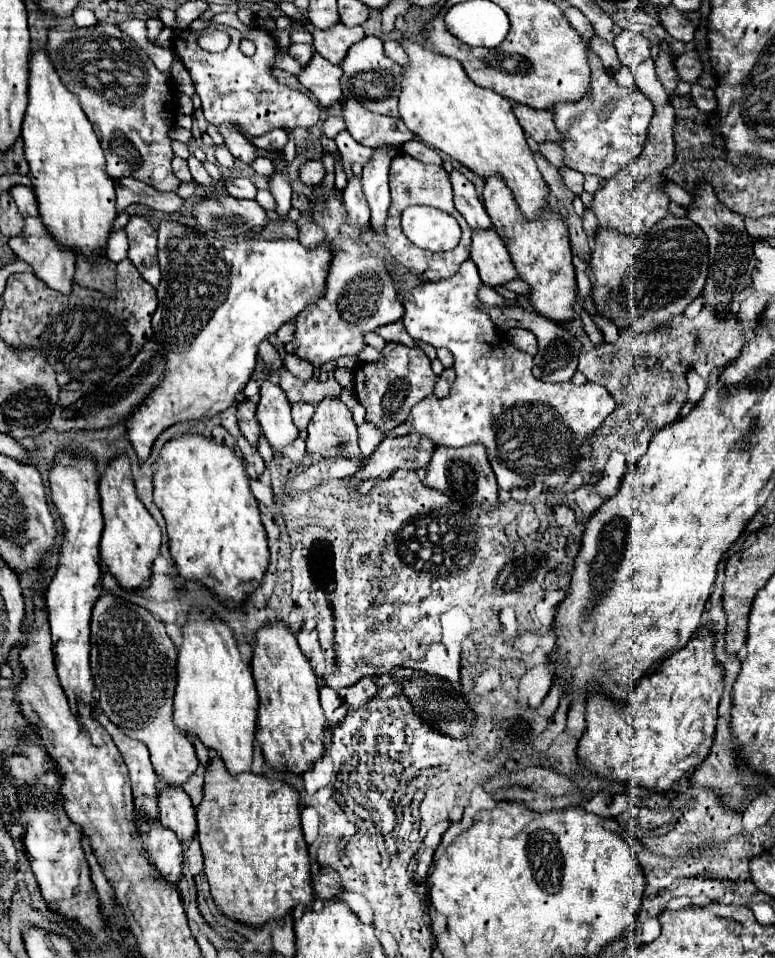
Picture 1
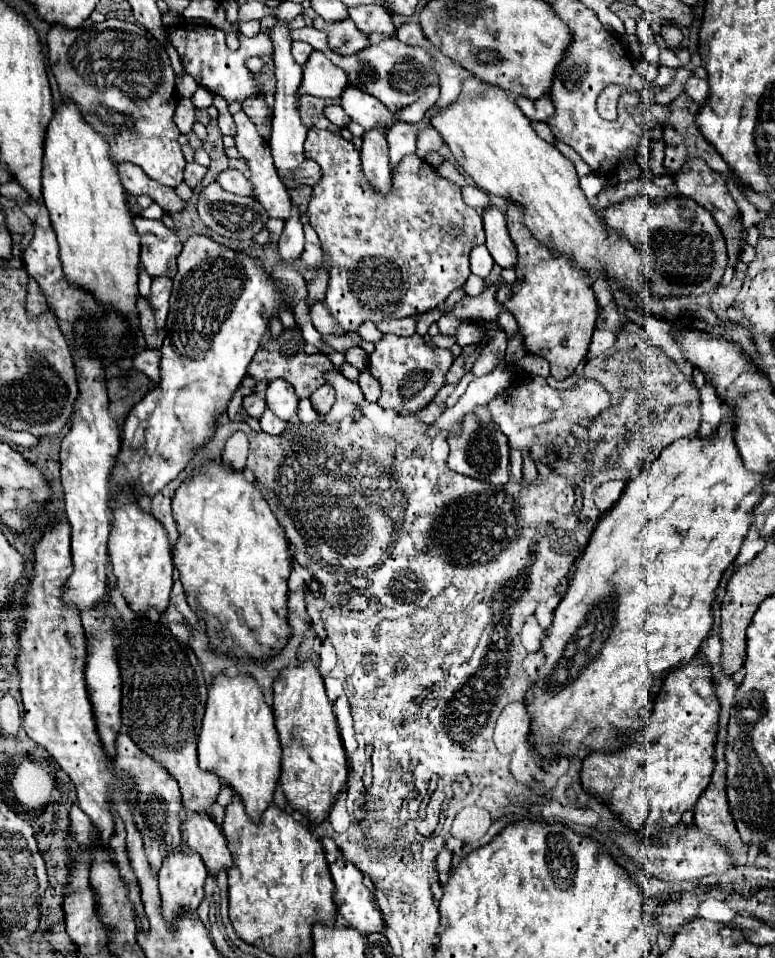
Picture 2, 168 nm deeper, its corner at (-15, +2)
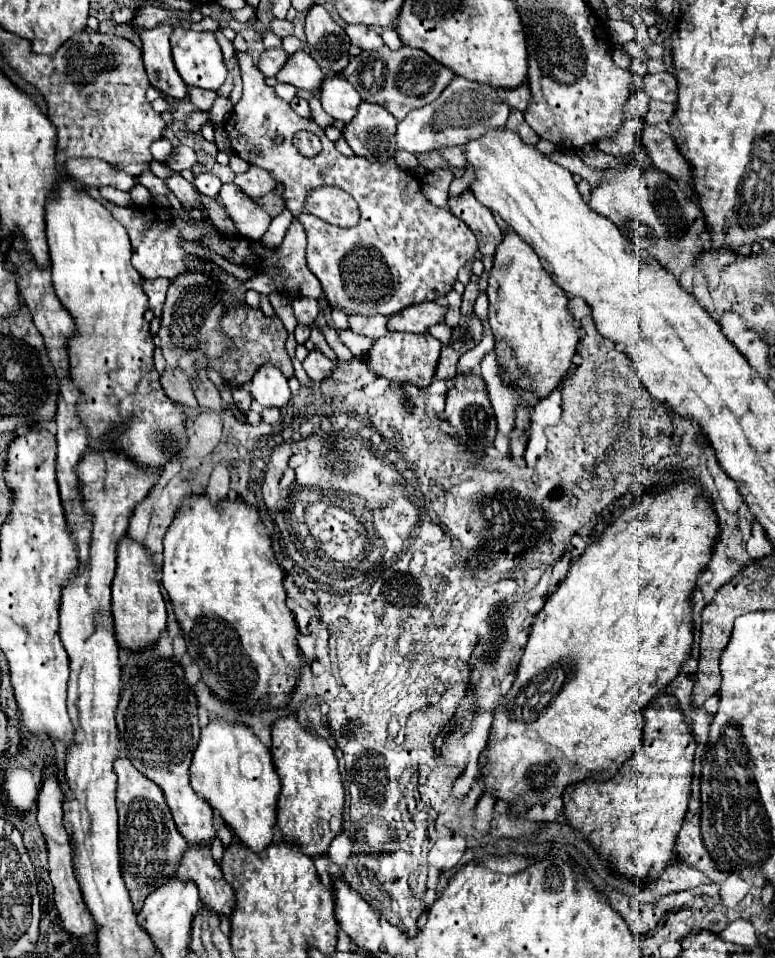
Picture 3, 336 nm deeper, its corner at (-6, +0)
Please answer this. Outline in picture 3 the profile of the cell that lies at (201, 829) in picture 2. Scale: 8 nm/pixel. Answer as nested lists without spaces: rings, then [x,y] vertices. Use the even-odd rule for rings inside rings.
[[[189,844],[185,856],[181,858],[177,876],[183,880],[187,880],[187,878],[195,880],[201,902],[205,906],[209,904],[211,910],[215,910],[217,914],[229,918],[229,914],[235,906],[235,902],[233,902],[235,894],[233,894],[233,888],[225,882],[219,864],[213,860],[209,846]]]

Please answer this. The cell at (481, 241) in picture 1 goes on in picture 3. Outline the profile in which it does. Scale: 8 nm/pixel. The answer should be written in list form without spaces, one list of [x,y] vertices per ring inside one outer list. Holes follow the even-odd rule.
[[[469,190],[463,192],[459,200],[449,200],[449,208],[475,232],[479,240],[479,252],[483,256],[493,256],[499,240],[503,238],[503,232],[499,230],[493,212],[487,206],[483,206]]]

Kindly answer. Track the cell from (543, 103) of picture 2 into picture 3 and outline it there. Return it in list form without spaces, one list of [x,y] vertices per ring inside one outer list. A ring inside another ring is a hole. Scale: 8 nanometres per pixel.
[[[523,82],[519,88],[515,90],[499,90],[499,98],[509,106],[509,108],[515,108],[515,110],[521,110],[525,112],[529,102],[531,102],[531,90],[529,90],[529,84]]]

